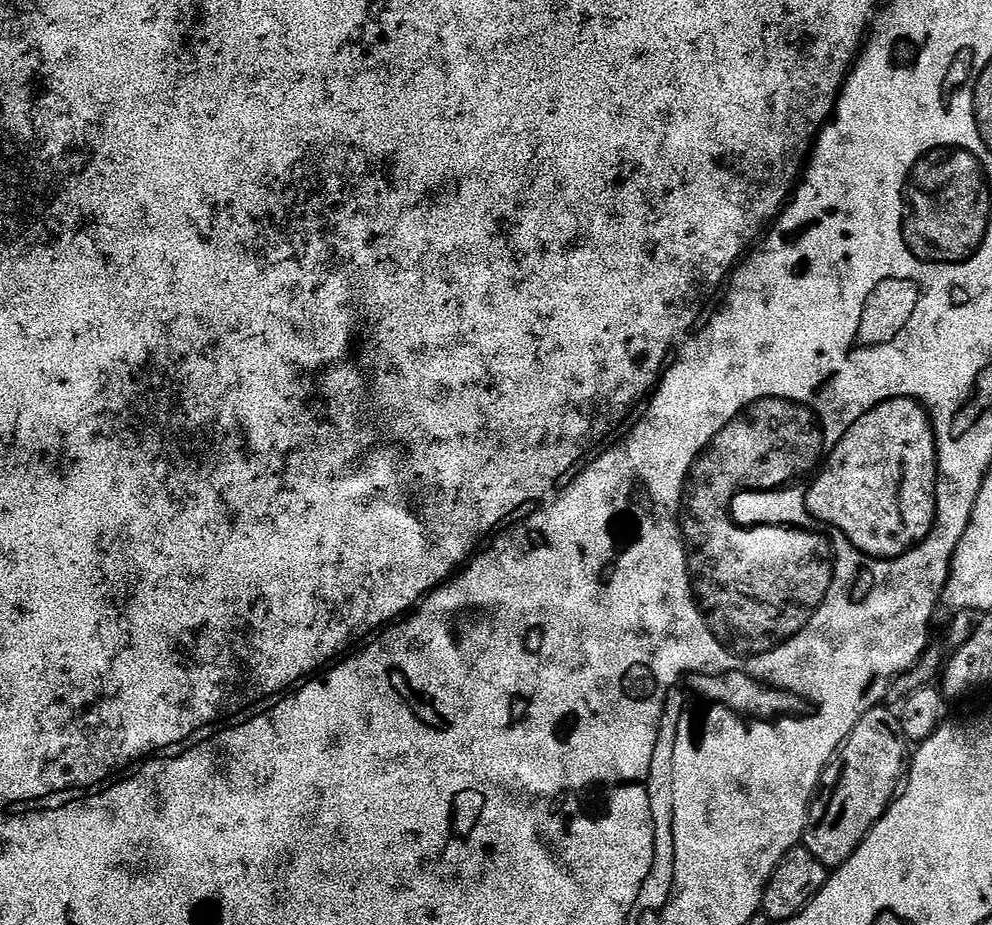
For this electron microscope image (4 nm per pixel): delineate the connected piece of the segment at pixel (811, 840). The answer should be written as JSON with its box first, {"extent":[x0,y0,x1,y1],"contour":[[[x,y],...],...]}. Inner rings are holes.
{"extent":[802,707,910,870],"contour":[[[884,707],[869,710],[854,730],[850,730],[840,751],[829,762],[812,798],[802,844],[829,870],[839,868],[855,854],[869,830],[884,817],[884,811],[897,795],[898,785],[905,779],[910,748],[899,715]]]}

